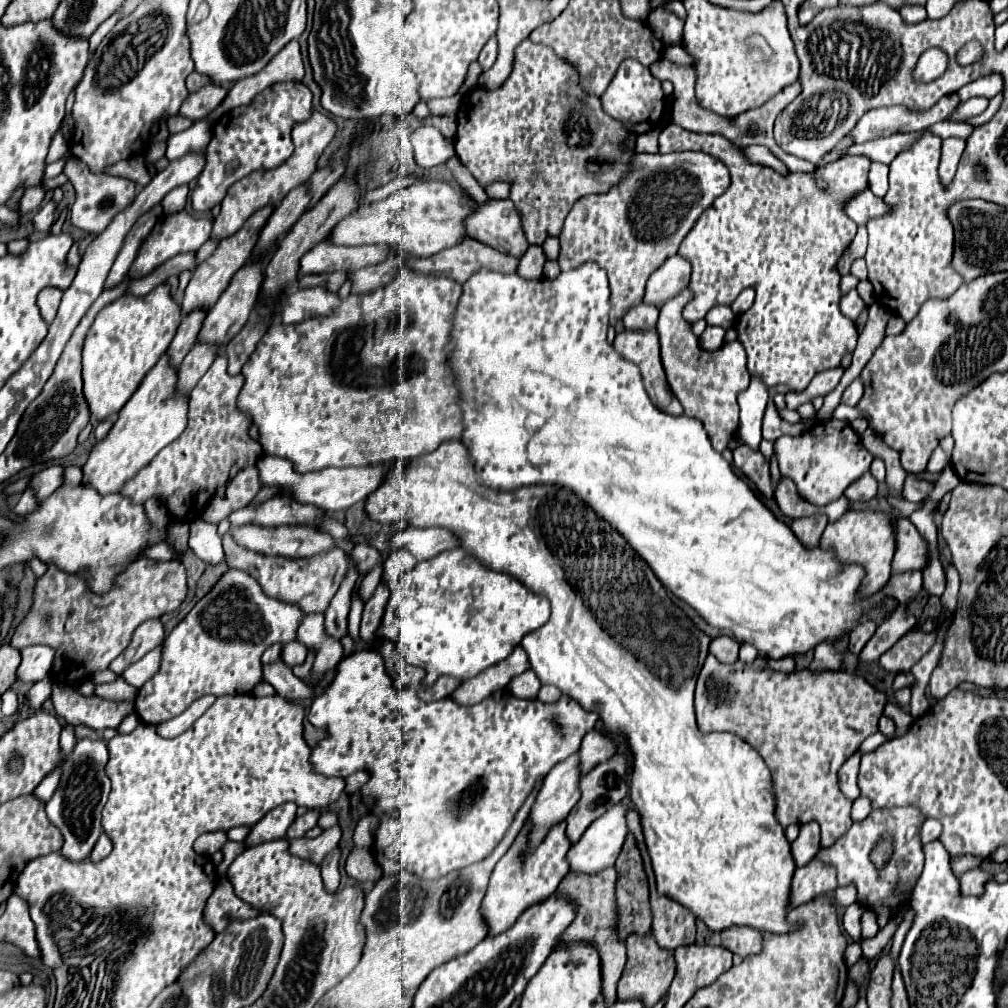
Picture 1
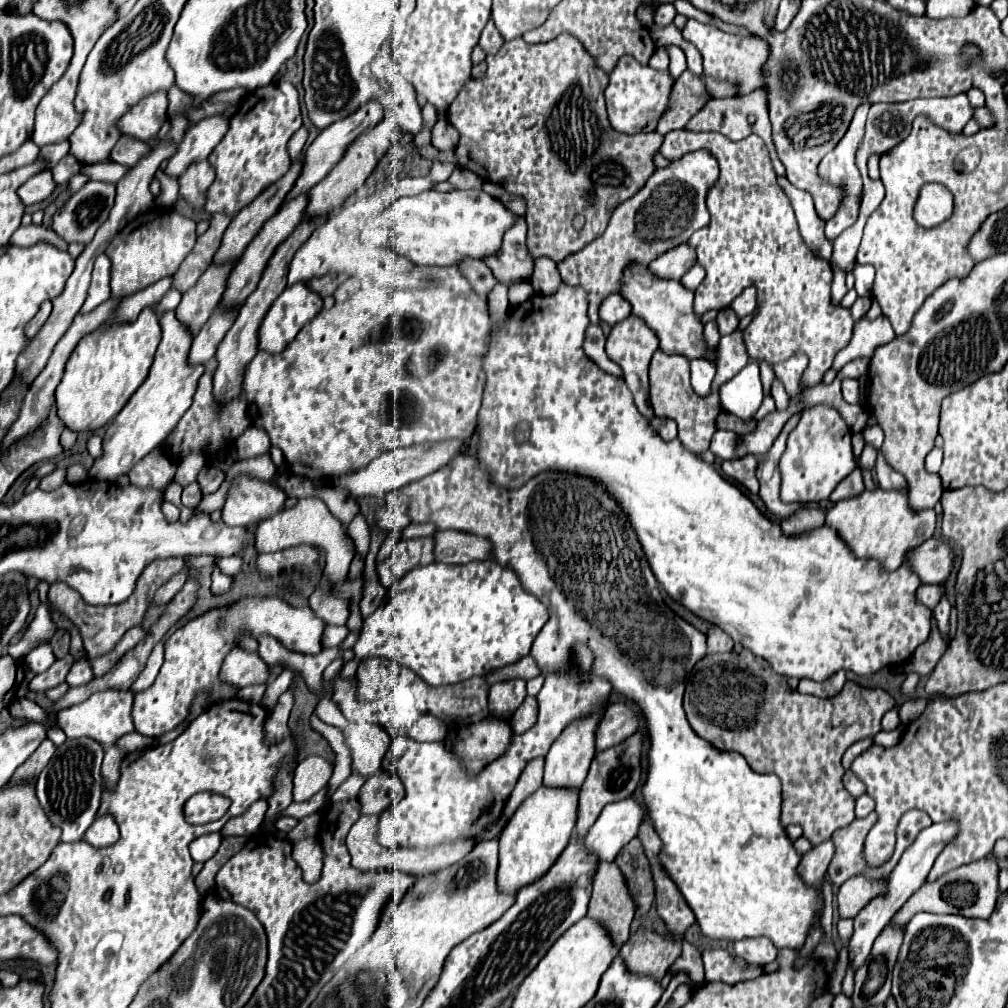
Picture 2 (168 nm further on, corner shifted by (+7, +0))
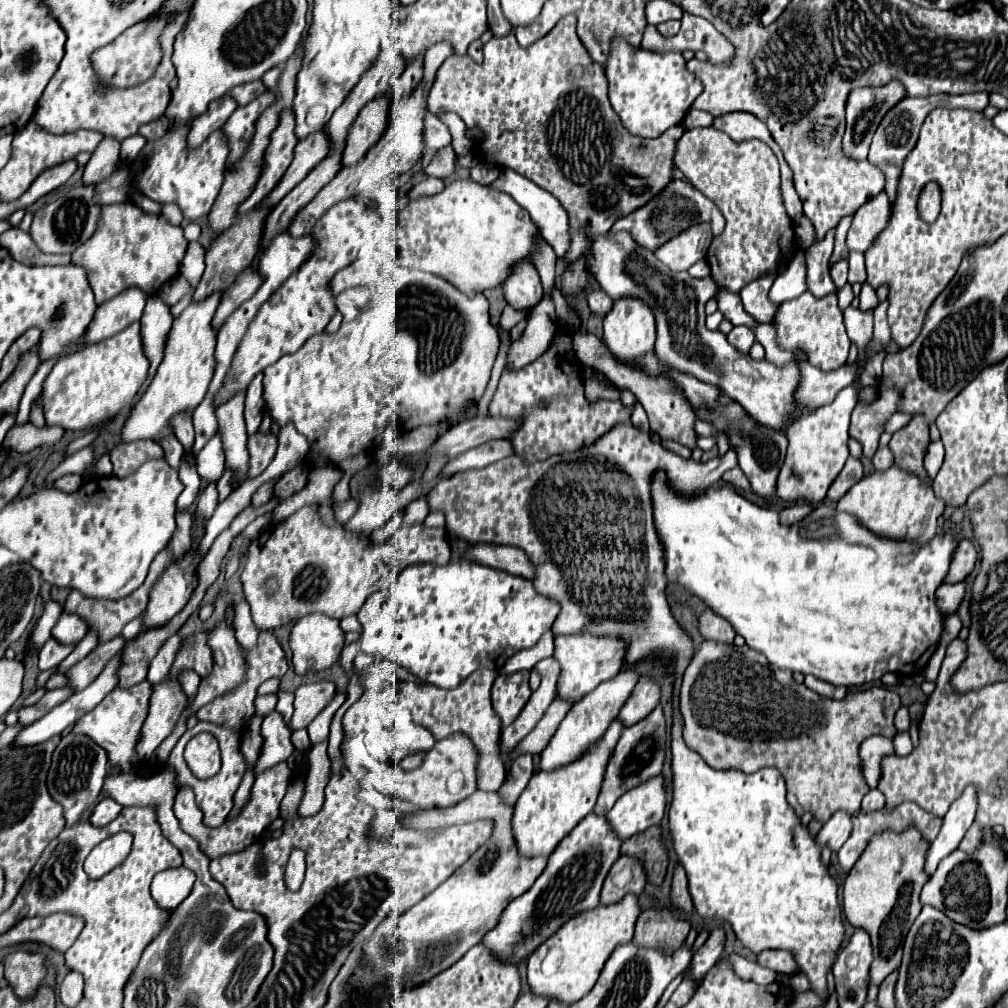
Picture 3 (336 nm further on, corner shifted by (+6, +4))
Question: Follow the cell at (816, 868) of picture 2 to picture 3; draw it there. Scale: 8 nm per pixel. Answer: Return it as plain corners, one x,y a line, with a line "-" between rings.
839,810
829,818
829,822
823,824
821,832
817,834
817,844
819,846
827,844
831,850
837,852
845,844
845,840
851,836
851,830
853,830
851,814
845,810

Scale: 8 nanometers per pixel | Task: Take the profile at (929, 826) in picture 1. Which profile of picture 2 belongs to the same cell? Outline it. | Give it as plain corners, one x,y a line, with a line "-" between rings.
938,822
938,824
932,824
928,826
926,830
922,830
916,838
916,842
902,854
900,862
896,864
896,868
892,870
892,874
888,876
888,882
886,882
886,892
884,894
878,894
874,896
860,912
858,916
854,918
854,934
848,942
848,948
850,948
850,960
854,962
854,968
862,966
864,960
868,958
870,950
872,950
872,944
876,940
876,936
884,930
884,926
890,922
890,918
896,914
896,910
900,910
900,906
924,884
930,868
932,868
932,862
936,860
936,856
940,854
942,846
946,842
950,842
950,838
954,838
956,834
956,824
954,822

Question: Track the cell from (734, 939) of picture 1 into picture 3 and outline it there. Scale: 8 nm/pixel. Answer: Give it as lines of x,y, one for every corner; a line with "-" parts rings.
763,950
757,956
757,962
769,970
775,970
779,974
795,974
799,970
797,962
793,960
789,950

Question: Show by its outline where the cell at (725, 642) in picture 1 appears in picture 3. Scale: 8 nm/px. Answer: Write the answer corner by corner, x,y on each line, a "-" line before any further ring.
709,608
699,618
699,632
705,640
713,640
713,642
729,642
731,644
735,638
733,626

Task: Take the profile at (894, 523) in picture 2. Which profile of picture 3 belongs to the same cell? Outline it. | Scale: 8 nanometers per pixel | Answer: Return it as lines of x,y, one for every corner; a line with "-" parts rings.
891,466
883,472
863,476
839,502
837,512
849,512
859,518
863,526
885,538
909,538
929,542
937,534
937,518
943,514
945,502
935,496
929,482
923,482
915,472

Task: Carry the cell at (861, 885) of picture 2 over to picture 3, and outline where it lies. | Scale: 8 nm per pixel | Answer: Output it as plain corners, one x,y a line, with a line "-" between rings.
907,828
903,832
883,830
869,840
867,848
845,880
845,916
851,924
861,924
871,938
875,956
871,966
871,984
881,984
901,964
903,940
909,932
909,926
921,912
919,892
929,880
923,870
928,848
929,842
915,828

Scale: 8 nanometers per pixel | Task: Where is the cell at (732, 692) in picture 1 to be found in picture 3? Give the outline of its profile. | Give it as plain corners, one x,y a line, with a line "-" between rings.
711,640
703,642
701,648
695,652
691,664
681,678
679,688
683,740
691,750
695,750
715,770
743,770
745,774
751,774
763,766
777,768
787,782
787,802
797,812
797,816
811,812
813,818
817,818
821,824
825,824
837,810
849,810
851,814
855,814
861,808
861,800
869,792
869,786
861,776
859,746
865,738
875,734
895,736
897,730
893,730
893,716
899,706
901,702
897,692
887,688
869,688
867,692
851,692
843,700
829,700
815,694
813,712
813,690
809,690
805,684
799,684
797,702
797,682
793,680
791,670
783,670
781,696
781,670
771,666
763,654
751,650
749,646
737,648
735,644
715,644

